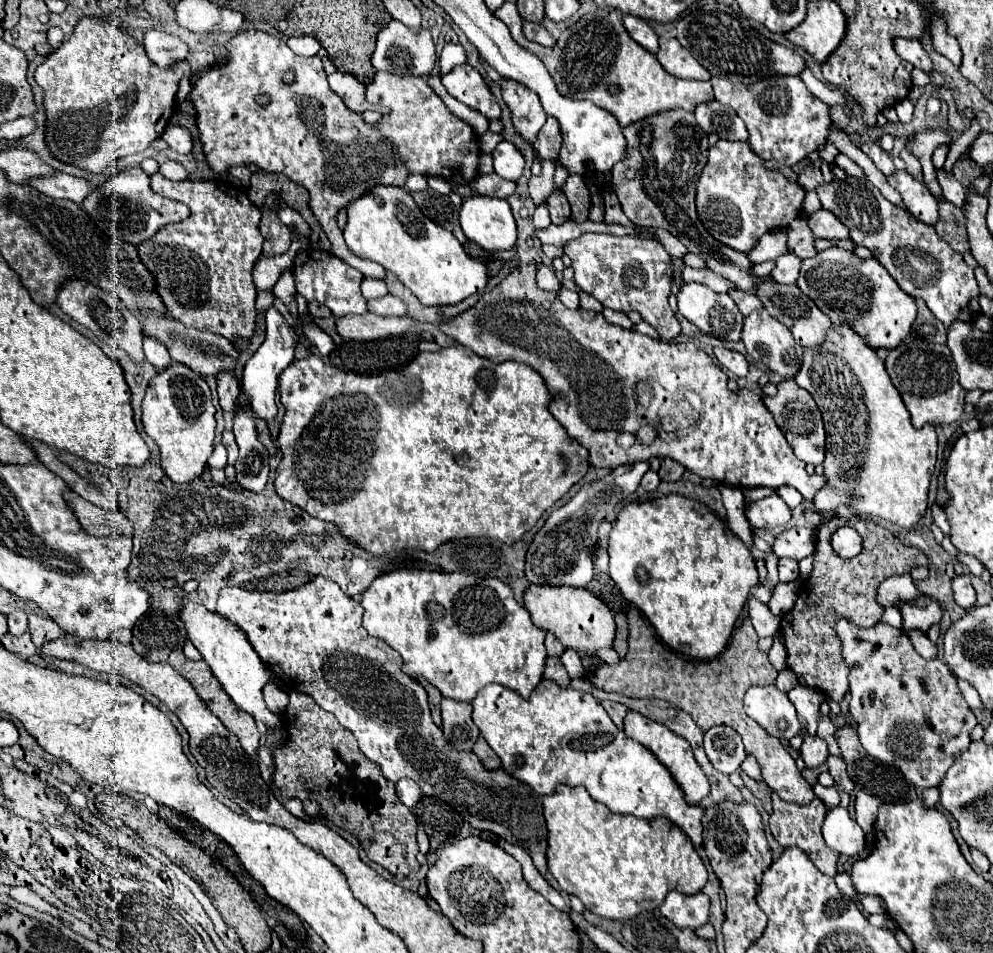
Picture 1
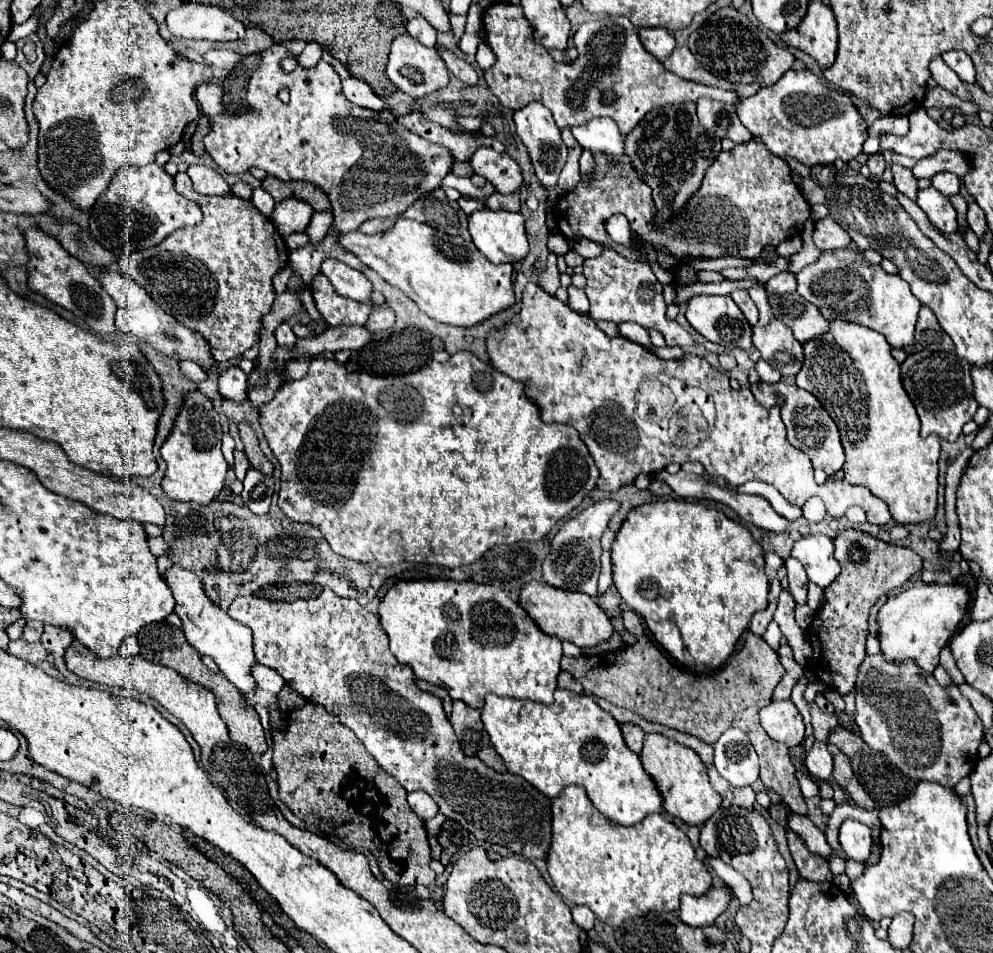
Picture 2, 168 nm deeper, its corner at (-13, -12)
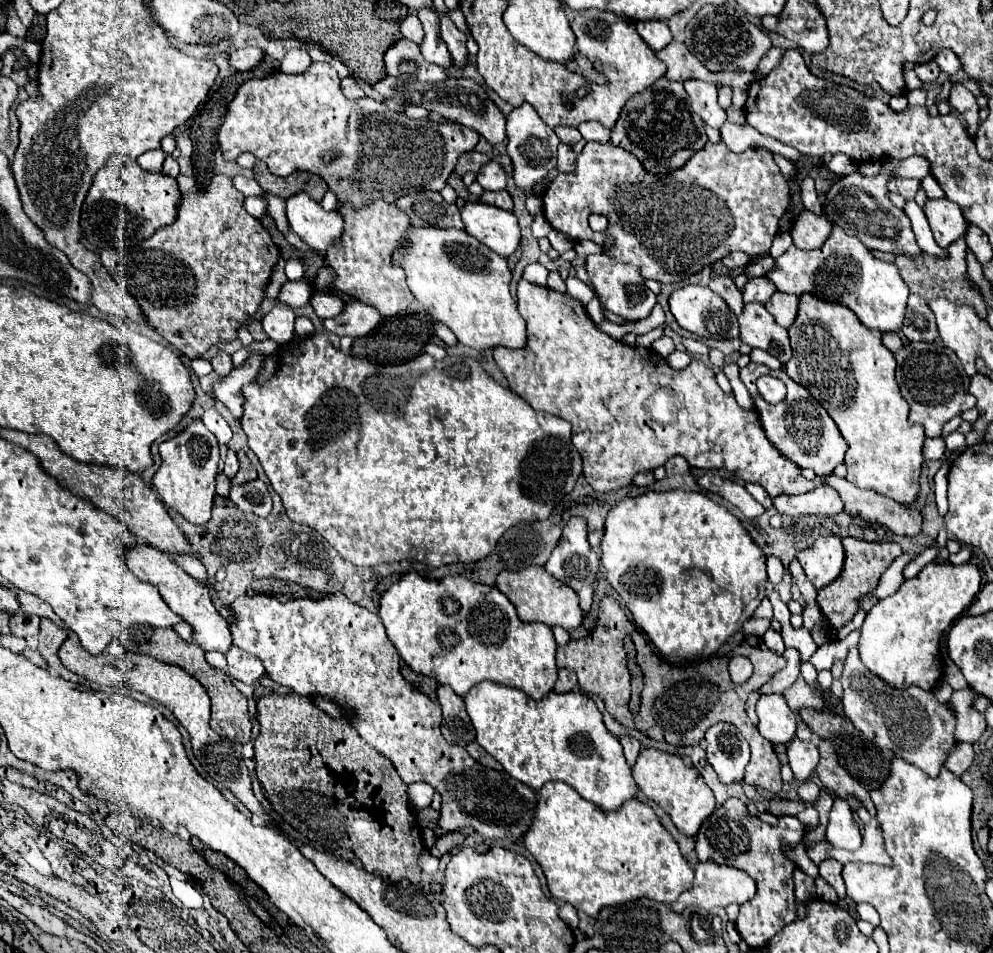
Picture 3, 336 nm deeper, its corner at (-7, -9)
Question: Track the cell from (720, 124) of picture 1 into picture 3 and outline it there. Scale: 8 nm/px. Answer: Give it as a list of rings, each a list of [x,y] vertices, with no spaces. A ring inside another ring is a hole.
[[[688,80],[684,82],[684,88],[690,96],[694,112],[712,128],[722,128],[726,122],[726,110],[718,104],[718,88],[714,84]]]

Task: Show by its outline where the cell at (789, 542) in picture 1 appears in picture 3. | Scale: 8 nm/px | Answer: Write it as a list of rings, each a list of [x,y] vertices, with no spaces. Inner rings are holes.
[[[836,534],[818,536],[812,546],[800,550],[796,554],[796,560],[804,568],[808,580],[814,584],[814,588],[828,586],[834,578],[838,578],[842,566],[844,566],[844,548]]]

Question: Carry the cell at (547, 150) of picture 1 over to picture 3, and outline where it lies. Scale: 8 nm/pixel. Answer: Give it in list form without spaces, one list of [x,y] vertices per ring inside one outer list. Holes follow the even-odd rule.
[[[556,126],[554,132],[556,132],[556,136],[560,138],[560,142],[564,142],[564,144],[568,144],[568,146],[574,146],[576,142],[582,140],[578,128],[572,128],[572,126]]]

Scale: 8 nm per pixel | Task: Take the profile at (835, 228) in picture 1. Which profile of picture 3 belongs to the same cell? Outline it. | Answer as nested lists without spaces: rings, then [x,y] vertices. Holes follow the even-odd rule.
[[[802,212],[794,222],[792,240],[798,248],[812,250],[820,248],[828,240],[830,232],[832,232],[832,222],[824,214],[818,216],[812,212]]]

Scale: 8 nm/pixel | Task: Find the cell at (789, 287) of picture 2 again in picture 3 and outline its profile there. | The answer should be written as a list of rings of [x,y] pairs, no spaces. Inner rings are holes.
[[[760,276],[760,278],[750,278],[742,290],[744,302],[768,302],[768,298],[776,292],[776,286],[772,286],[772,282],[768,282],[768,276]]]

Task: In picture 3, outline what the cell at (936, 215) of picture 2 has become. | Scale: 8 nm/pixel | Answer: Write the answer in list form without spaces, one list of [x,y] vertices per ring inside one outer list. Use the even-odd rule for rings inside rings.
[[[928,198],[924,204],[924,212],[934,232],[934,240],[942,248],[948,248],[950,242],[966,234],[966,222],[964,222],[964,216],[960,214],[960,206],[956,206],[954,202],[948,202],[948,198],[942,198],[942,200]]]

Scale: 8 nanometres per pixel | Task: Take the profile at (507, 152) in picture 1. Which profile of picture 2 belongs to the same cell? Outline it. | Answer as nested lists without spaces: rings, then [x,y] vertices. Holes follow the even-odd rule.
[[[480,147],[470,159],[474,173],[484,175],[498,193],[516,193],[522,185],[522,173],[518,163],[506,153],[496,153],[494,149]]]

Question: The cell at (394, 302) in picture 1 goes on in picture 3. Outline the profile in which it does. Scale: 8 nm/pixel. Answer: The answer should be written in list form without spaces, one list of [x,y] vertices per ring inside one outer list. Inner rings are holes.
[[[354,300],[346,304],[340,316],[328,318],[324,322],[324,328],[336,336],[358,338],[358,336],[366,336],[368,332],[372,332],[382,322],[382,318],[384,316],[378,310],[372,310],[372,306]]]

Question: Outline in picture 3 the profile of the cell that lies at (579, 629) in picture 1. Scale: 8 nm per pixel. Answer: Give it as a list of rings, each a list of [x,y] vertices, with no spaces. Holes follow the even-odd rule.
[[[540,566],[524,568],[520,572],[500,572],[496,578],[496,588],[510,598],[522,622],[544,622],[550,628],[560,626],[564,630],[578,630],[584,622],[584,612],[580,608],[578,594],[554,576],[550,576]]]

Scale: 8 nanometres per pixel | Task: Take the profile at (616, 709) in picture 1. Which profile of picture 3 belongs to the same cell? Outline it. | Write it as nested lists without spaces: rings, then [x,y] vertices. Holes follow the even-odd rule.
[[[624,736],[624,738],[620,738],[620,744],[622,744],[622,748],[624,748],[624,756],[626,756],[626,760],[628,760],[628,764],[630,766],[634,766],[634,762],[636,762],[636,758],[638,758],[638,752],[640,752],[640,742],[636,740],[636,738],[632,738],[632,736]]]

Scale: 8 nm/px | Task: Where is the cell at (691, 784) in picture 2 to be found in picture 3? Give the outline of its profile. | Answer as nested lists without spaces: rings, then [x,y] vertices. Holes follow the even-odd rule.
[[[644,748],[640,750],[632,774],[640,790],[672,818],[672,822],[678,826],[682,834],[694,836],[700,824],[704,822],[704,818],[708,818],[708,814],[712,814],[712,810],[716,808],[714,794],[706,786],[704,778],[700,778],[700,772],[696,772],[694,766],[686,764],[684,758],[678,754],[660,752],[656,748]]]

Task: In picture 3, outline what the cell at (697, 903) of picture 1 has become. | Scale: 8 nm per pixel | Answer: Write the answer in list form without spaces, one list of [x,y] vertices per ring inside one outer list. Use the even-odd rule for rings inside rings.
[[[700,862],[696,866],[696,878],[692,890],[680,894],[680,898],[672,904],[672,910],[680,914],[688,906],[700,906],[710,912],[714,908],[726,908],[728,904],[744,904],[754,894],[756,894],[756,884],[744,870],[726,864],[716,864],[716,862]]]

